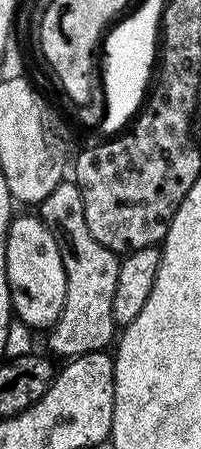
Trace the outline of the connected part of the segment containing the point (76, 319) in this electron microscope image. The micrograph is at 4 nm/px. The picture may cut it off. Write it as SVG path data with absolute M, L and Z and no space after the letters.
M62 181L55 185L55 189L51 189L51 193L47 193L47 197L39 204L39 214L59 245L67 281L63 309L47 331L49 347L54 351L52 354L76 357L104 351L114 342L119 331L111 308L115 297L115 281L119 281L121 259L111 249L99 245L95 237L91 237L91 229L87 229L87 217L83 217L83 197L76 182Z

